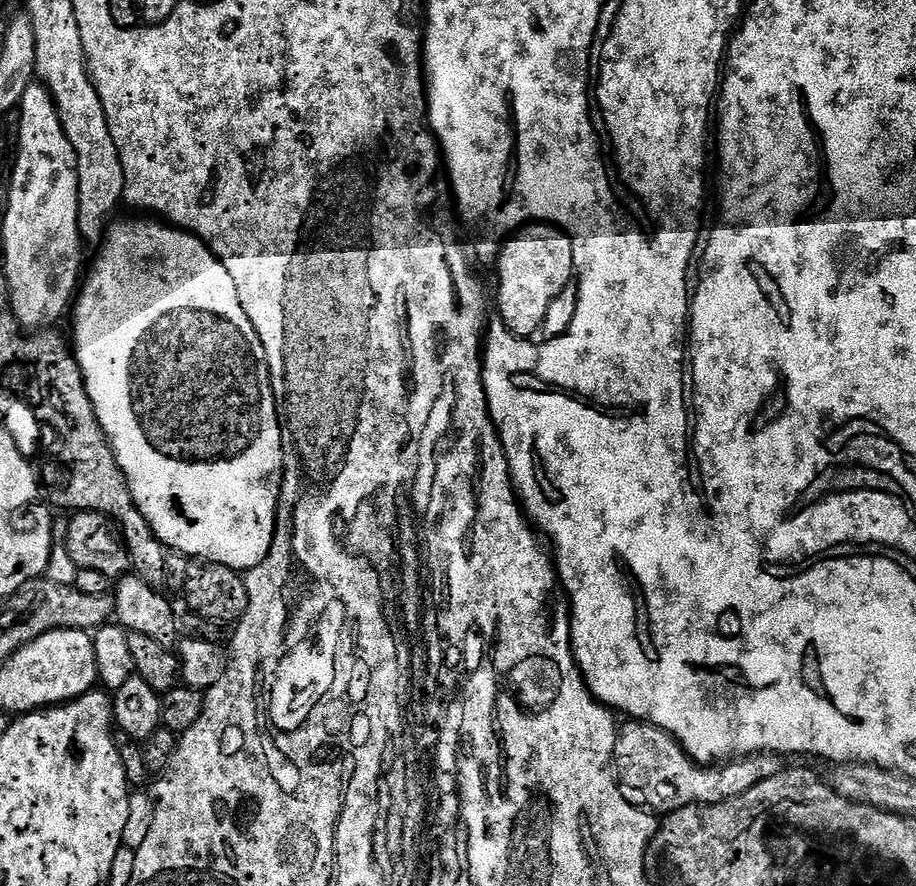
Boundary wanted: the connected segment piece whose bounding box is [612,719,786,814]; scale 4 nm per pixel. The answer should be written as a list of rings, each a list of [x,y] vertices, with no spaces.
[[[638,720],[624,723],[619,725],[612,755],[617,781],[626,789],[633,806],[656,814],[676,812],[691,804],[717,804],[738,798],[738,794],[746,794],[746,790],[758,786],[758,782],[766,782],[766,778],[774,778],[774,774],[786,767],[776,754],[753,754],[719,766],[697,764],[669,732]]]

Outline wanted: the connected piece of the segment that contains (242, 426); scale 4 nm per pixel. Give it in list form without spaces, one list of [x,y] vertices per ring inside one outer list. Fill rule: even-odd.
[[[156,218],[144,219],[148,220],[132,220],[129,224],[113,223],[109,227],[99,245],[100,253],[97,254],[92,269],[89,272],[87,269],[86,279],[75,297],[74,311],[70,316],[70,340],[74,345],[76,361],[84,375],[88,397],[90,402],[94,402],[94,410],[98,414],[102,430],[112,442],[118,466],[122,466],[122,474],[126,474],[130,494],[134,494],[138,510],[146,514],[146,522],[150,522],[154,534],[158,534],[165,549],[181,552],[189,558],[218,562],[244,574],[248,569],[263,564],[266,554],[270,554],[270,546],[276,533],[280,487],[284,481],[282,430],[276,413],[266,350],[250,318],[246,318],[246,310],[242,310],[238,286],[234,286],[234,278],[230,278],[230,270],[226,270],[226,266],[208,249],[208,245],[191,232],[185,232],[167,222]]]

